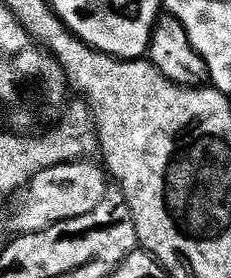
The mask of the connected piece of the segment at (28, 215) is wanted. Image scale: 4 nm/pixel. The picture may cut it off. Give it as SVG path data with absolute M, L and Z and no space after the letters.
M84 159L56 165L52 169L36 173L24 192L26 201L23 202L22 213L18 216L19 229L17 231L22 234L42 232L49 228L52 222L80 218L84 214L96 210L96 206L100 206L100 202L104 202L108 191L107 173L99 165L98 168L94 162Z

